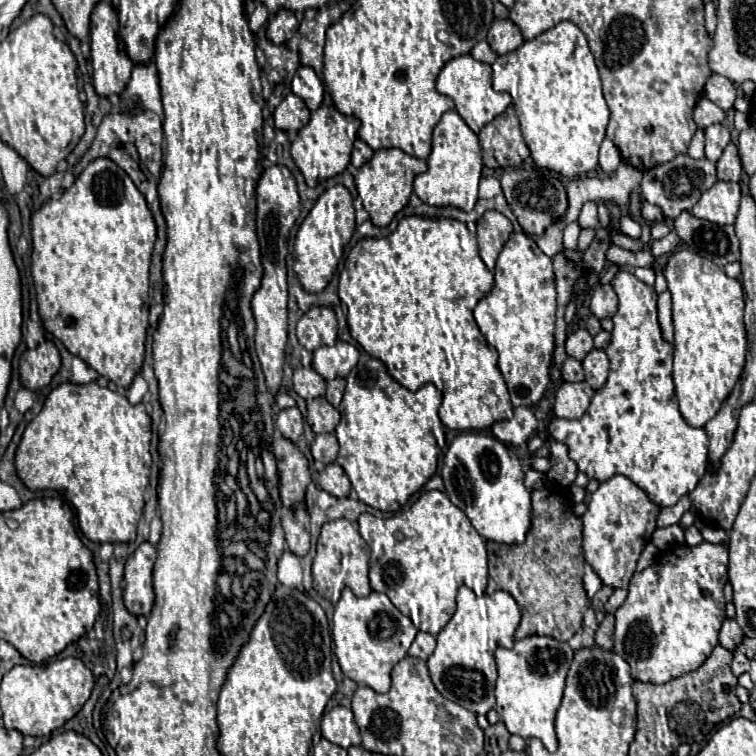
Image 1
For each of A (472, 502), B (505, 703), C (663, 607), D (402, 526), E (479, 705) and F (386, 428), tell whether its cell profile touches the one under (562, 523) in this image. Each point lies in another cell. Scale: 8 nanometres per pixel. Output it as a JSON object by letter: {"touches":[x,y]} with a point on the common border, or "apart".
{"A":{"touches":[526,533]},"B":{"touches":[542,635]},"C":"apart","D":{"touches":[487,567]},"E":{"touches":[517,605]},"F":"apart"}

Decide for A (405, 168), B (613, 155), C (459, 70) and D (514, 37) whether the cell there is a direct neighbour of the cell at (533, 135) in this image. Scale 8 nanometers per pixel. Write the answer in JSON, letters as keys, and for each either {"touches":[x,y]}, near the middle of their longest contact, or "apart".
{"A":"apart","B":{"touches":[599,150]},"C":{"touches":[499,90]},"D":{"touches":[513,50]}}

